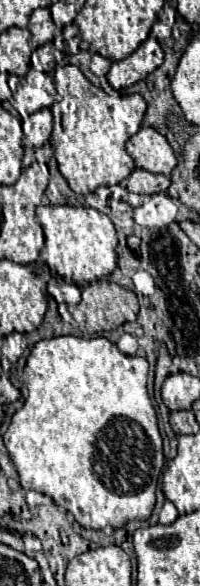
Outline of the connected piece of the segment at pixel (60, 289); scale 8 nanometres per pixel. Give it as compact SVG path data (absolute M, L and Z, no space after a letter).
M52 277L47 284L47 293L57 304L64 303L68 307L77 305L81 301L81 290L74 283L68 283L60 277Z

